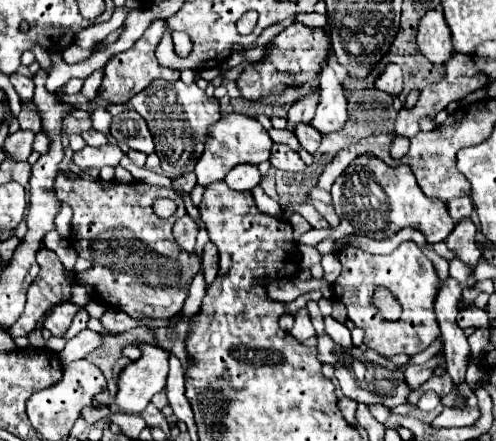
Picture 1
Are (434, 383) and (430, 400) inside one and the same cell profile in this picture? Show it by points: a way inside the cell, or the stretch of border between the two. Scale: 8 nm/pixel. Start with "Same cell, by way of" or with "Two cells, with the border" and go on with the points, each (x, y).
Two cells, with the border (417, 405), (418, 401), (420, 400), (420, 397), (426, 391), (435, 391), (435, 393), (437, 393), (437, 395), (439, 395), (441, 399)

